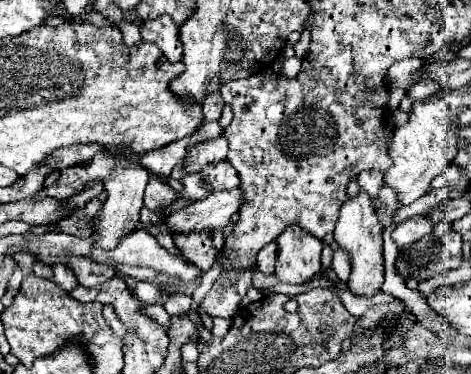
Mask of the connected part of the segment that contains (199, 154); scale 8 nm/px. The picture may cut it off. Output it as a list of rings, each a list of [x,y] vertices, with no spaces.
[[[218,136],[218,138],[204,140],[204,142],[198,142],[194,146],[188,146],[186,150],[188,150],[188,154],[186,154],[184,162],[174,166],[174,170],[170,174],[174,180],[182,180],[186,174],[194,174],[206,164],[224,160],[226,154],[228,154],[228,144],[226,144],[224,136]]]

